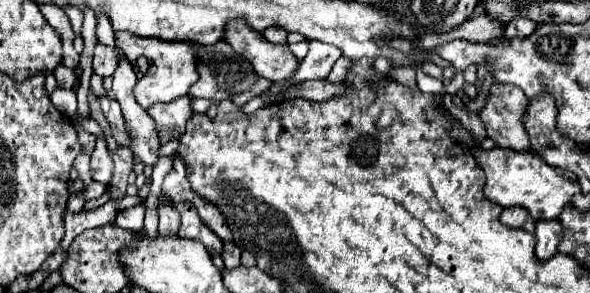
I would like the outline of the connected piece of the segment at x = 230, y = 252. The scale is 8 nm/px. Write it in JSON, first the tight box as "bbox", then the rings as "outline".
{"bbox":[221,242,241,268],"outline":[[[225,242],[223,244],[223,252],[221,252],[221,258],[225,262],[225,268],[235,268],[239,266],[239,258],[241,258],[241,250],[233,244],[233,242]]]}

